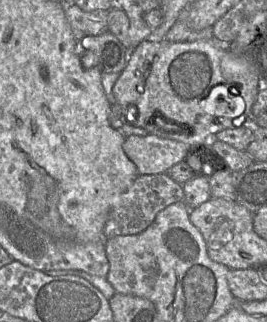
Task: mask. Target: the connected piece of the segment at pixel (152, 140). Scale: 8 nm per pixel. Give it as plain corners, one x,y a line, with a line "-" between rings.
153,134
131,135
125,138
123,150
135,164
139,175
167,173
170,168
187,159
189,145

